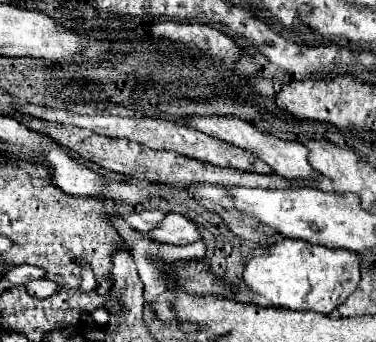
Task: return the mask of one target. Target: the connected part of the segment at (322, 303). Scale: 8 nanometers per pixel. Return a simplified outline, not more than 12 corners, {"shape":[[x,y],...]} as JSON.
{"shape":[[284,238],[242,280],[274,308],[330,314],[360,258]]}

